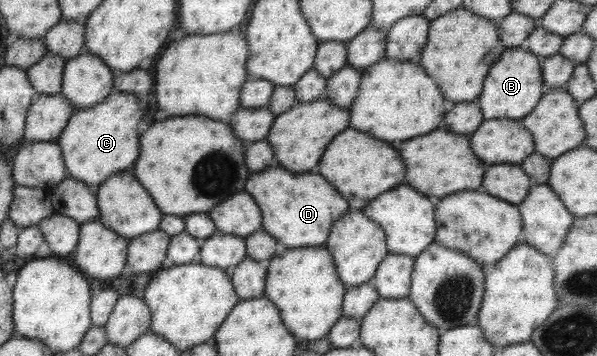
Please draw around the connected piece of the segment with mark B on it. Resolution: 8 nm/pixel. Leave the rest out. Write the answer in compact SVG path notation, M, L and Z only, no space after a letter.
M506 48L499 59L490 66L478 104L486 120L508 118L518 121L530 115L543 93L541 58L526 48Z

